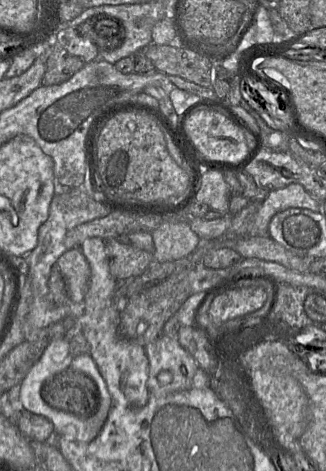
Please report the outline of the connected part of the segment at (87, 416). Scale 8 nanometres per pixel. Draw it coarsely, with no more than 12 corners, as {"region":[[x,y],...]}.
{"region":[[50,342],[21,383],[58,435],[94,440],[113,407],[91,354]]}

